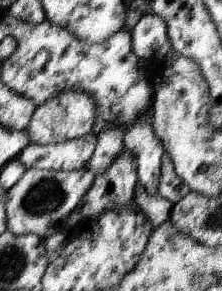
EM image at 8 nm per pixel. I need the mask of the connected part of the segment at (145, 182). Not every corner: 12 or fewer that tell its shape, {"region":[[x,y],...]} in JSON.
{"region":[[152,108],[123,135],[137,180],[156,198],[165,150]]}

